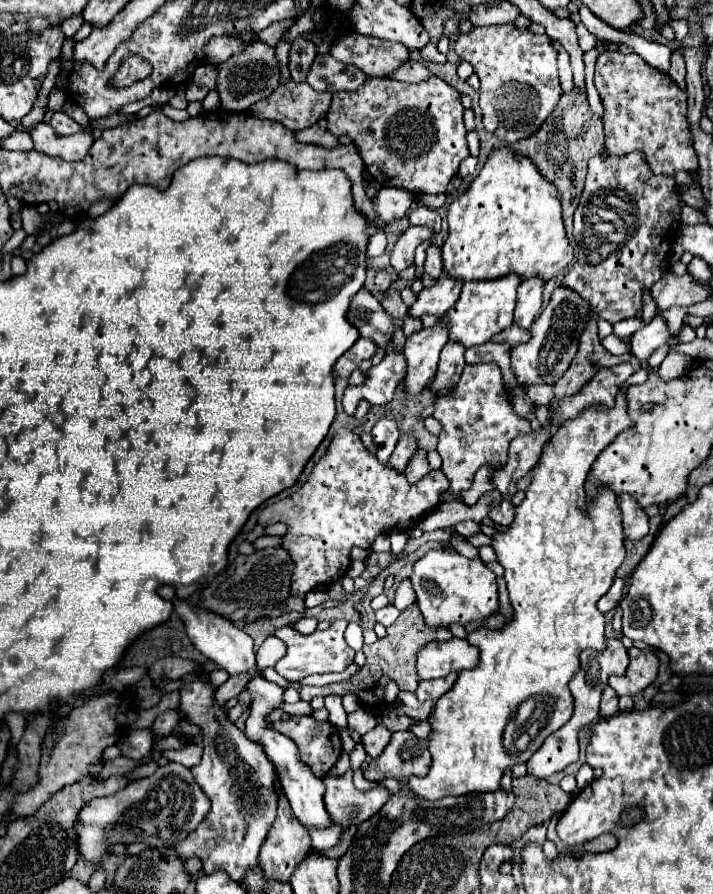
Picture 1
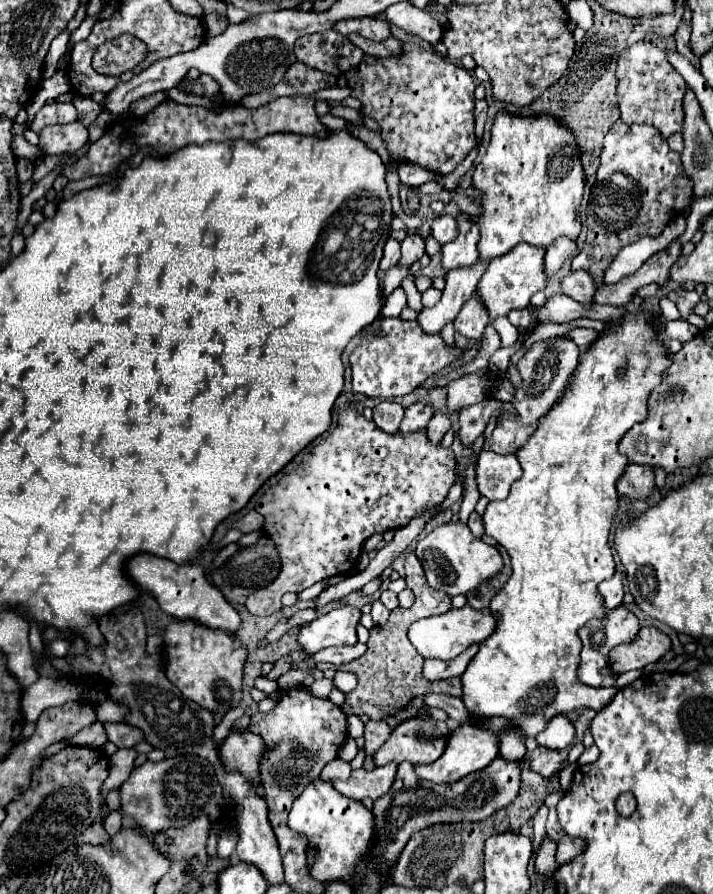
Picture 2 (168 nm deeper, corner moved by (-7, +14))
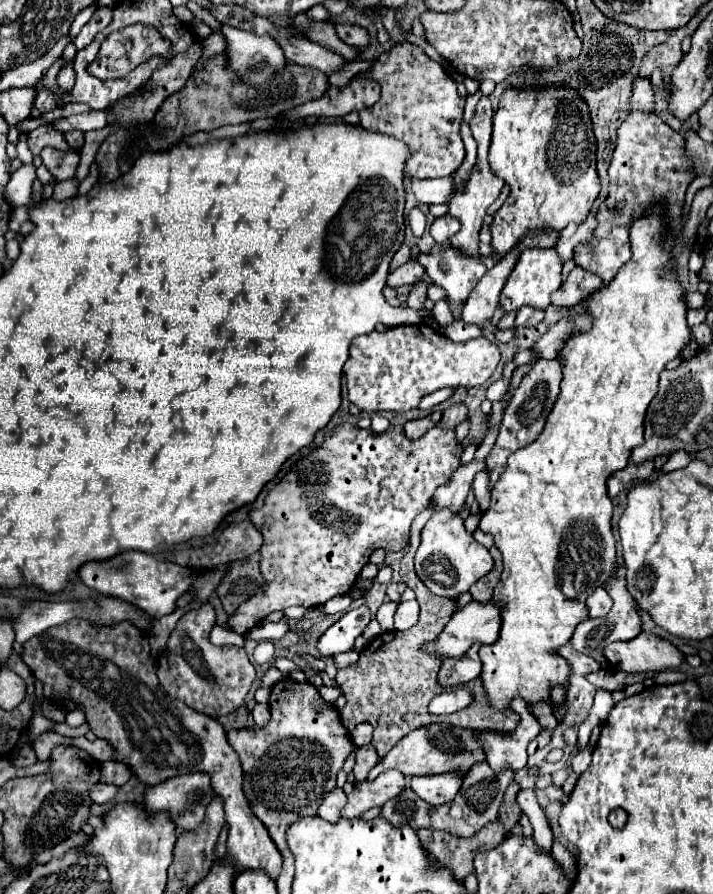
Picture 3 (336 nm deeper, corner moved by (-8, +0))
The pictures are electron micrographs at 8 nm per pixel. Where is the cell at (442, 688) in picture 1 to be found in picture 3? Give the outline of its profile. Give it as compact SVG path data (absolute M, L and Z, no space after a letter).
M474 645L464 659L448 659L438 671L438 685L440 687L458 687L466 681L472 681L480 675L480 657L478 645Z

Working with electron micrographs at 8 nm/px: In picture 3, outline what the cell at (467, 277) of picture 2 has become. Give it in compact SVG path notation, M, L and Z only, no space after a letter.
M440 247L434 255L418 255L418 261L424 265L430 279L448 293L448 305L454 319L460 319L464 299L468 299L472 287L480 283L486 273L486 267L474 259L466 257L454 247Z

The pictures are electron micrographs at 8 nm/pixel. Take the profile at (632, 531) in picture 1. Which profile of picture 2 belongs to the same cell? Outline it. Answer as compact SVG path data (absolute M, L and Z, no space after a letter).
M629 463L623 471L623 475L619 477L617 491L619 491L619 495L627 495L631 499L649 497L653 487L655 487L653 479L655 479L655 475L653 475L653 469L649 465Z

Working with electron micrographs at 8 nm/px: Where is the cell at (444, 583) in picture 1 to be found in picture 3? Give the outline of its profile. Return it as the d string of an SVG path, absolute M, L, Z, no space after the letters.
M442 509L442 511L436 511L426 523L426 527L422 529L422 543L416 551L414 565L420 581L434 595L458 599L462 593L470 591L470 587L478 579L482 579L492 571L494 561L488 549L478 545L474 537L464 529L464 521L458 515L452 515L448 509Z

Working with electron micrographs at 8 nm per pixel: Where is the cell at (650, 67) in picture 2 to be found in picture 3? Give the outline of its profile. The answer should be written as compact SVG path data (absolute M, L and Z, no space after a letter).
M636 77L632 83L632 97L630 97L630 111L644 111L654 113L654 89L648 77Z

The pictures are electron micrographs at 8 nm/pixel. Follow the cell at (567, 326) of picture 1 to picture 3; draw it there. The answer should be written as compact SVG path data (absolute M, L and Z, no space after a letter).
M538 359L532 365L532 369L522 377L518 389L514 391L514 395L510 399L510 405L504 411L504 419L502 419L502 425L500 425L498 439L496 439L490 455L486 457L486 469L490 471L490 483L492 485L504 473L508 455L512 455L514 451L530 445L542 433L546 417L550 415L550 411L552 411L552 407L558 399L558 393L560 393L560 383L564 379L562 369L564 369L564 363L560 363L560 359L552 359L552 361Z

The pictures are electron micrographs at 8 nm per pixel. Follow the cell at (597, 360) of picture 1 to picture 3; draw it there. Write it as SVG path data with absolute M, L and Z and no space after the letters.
M576 265L570 275L566 277L564 285L552 293L552 305L556 307L572 307L592 295L596 289L602 287L602 279L598 275L592 275L584 271L580 265Z

